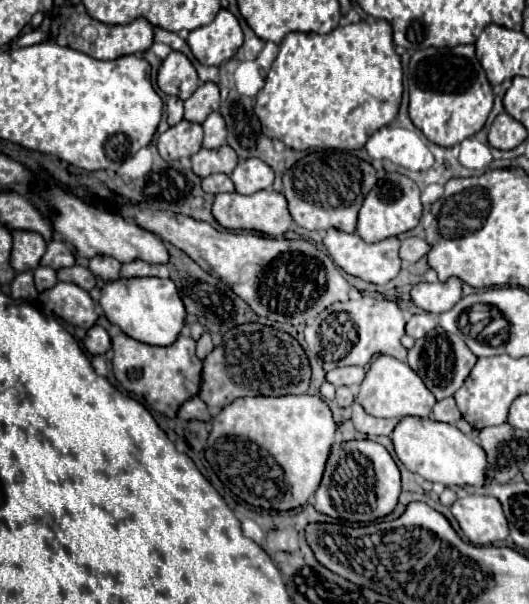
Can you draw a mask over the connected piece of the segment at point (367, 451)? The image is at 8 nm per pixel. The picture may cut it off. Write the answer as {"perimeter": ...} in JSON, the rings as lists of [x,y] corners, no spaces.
{"perimeter":[[[349,440],[331,446],[321,484],[315,490],[311,504],[319,512],[341,522],[367,524],[389,514],[397,506],[399,492],[401,476],[389,452],[373,440]]]}

